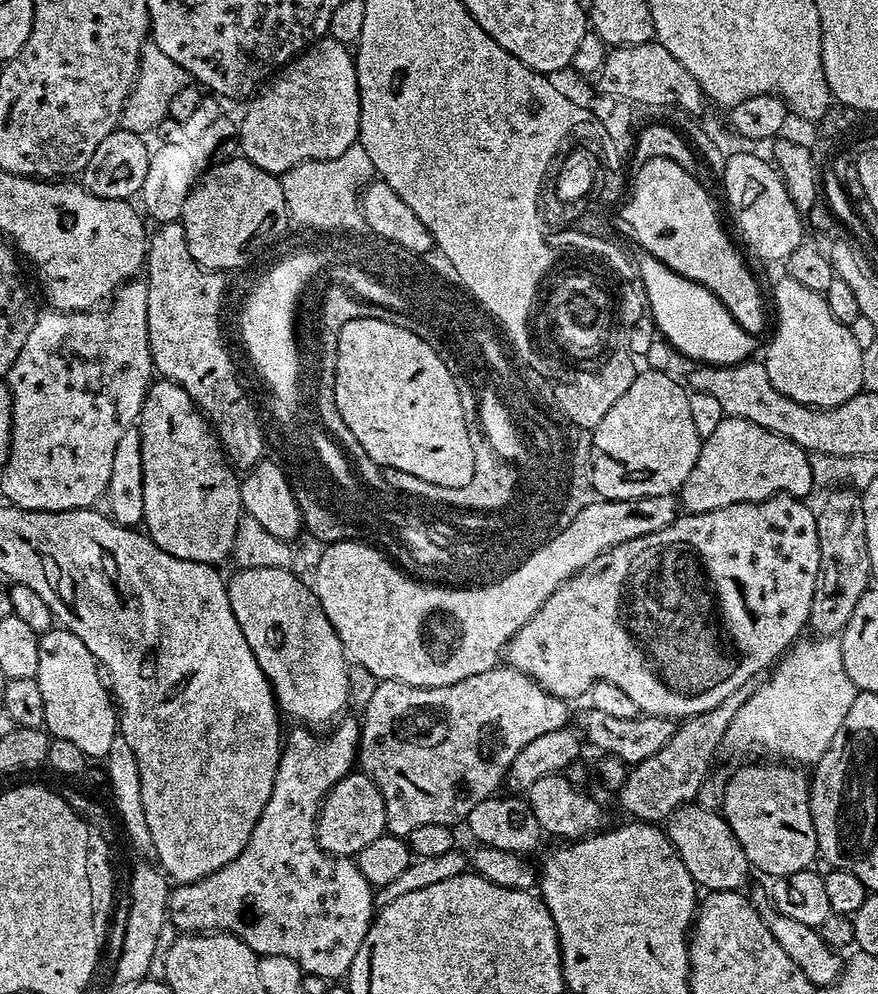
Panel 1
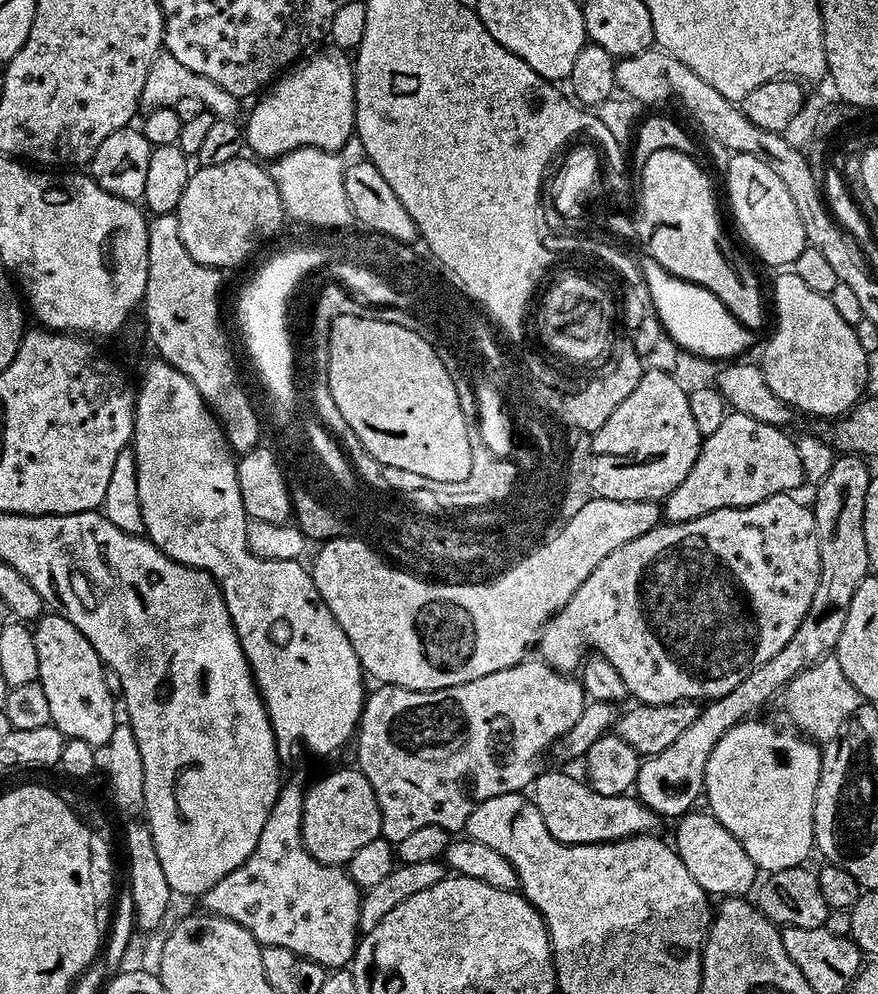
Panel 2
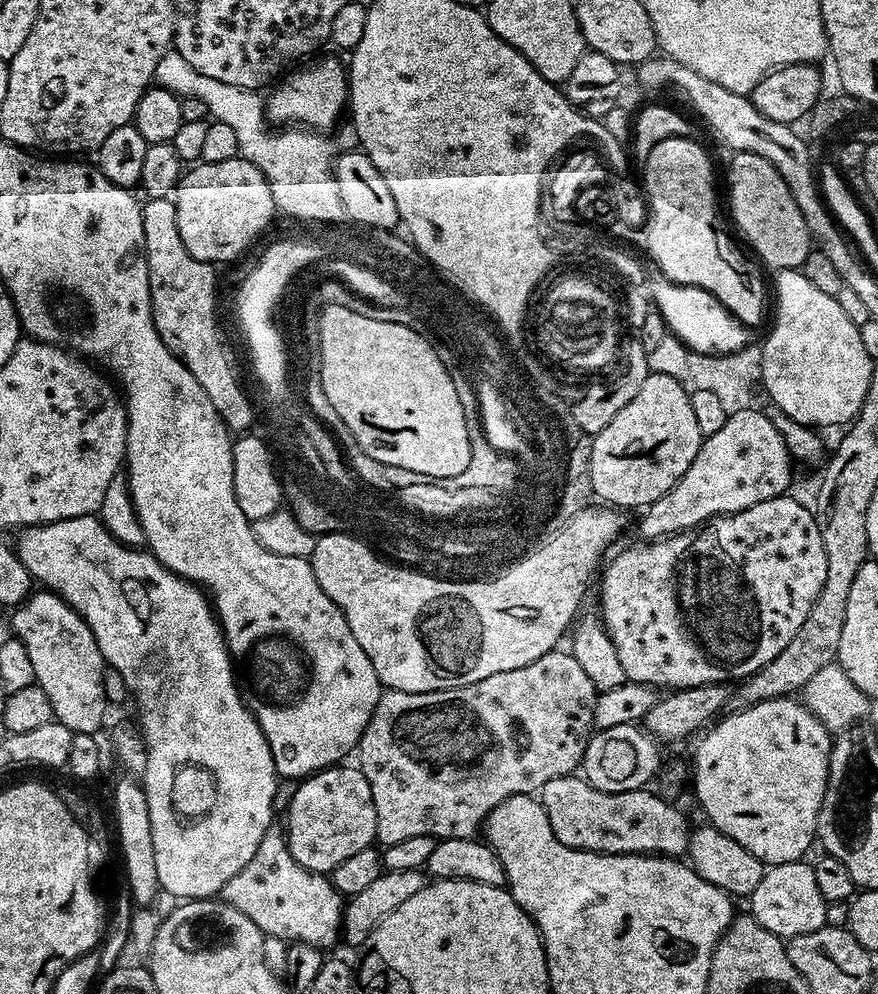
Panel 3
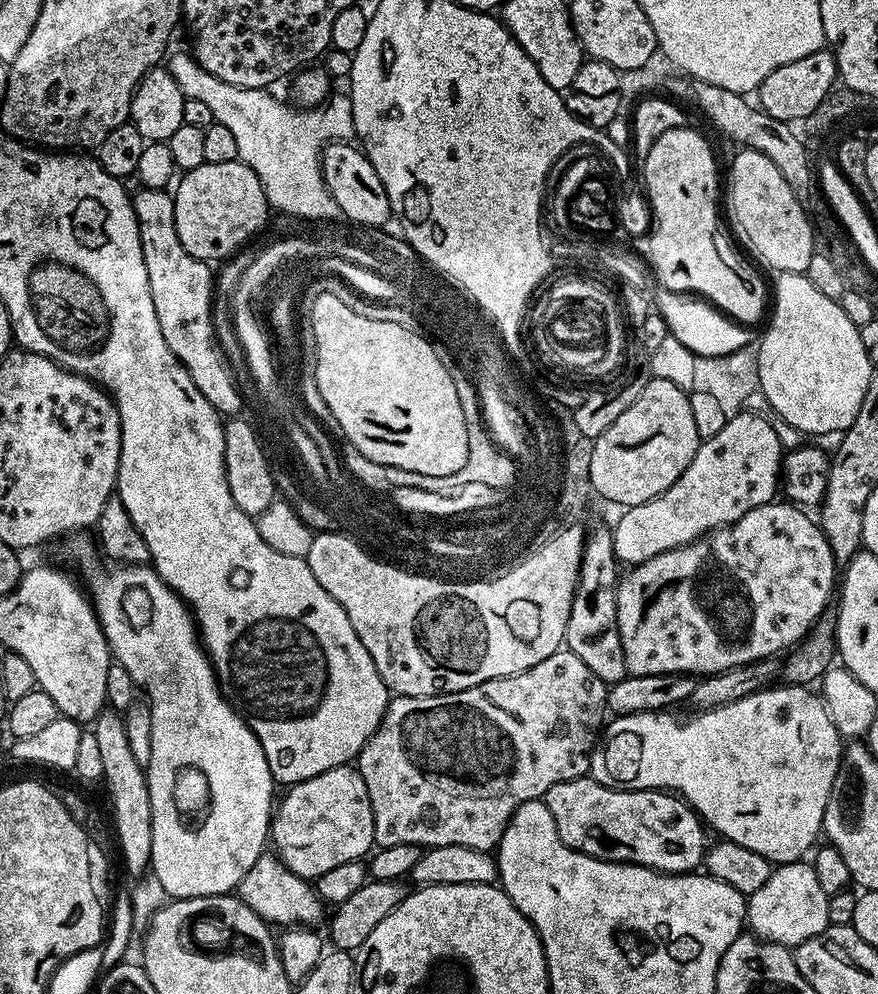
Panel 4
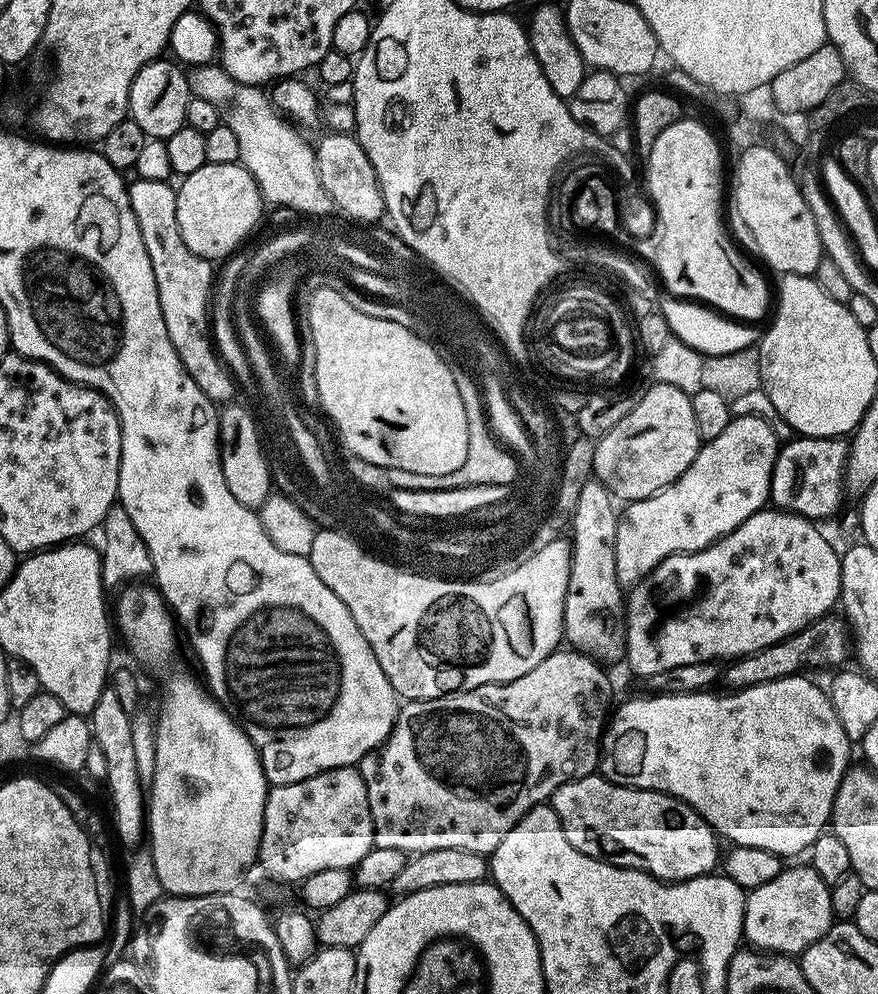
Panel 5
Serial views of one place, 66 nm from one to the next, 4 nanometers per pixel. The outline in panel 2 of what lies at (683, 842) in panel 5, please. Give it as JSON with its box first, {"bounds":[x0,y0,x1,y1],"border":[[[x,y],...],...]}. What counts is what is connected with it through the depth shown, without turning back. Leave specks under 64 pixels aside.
{"bounds":[530,771,661,844],"border":[[[541,771],[530,785],[530,798],[546,822],[546,830],[563,844],[610,844],[628,836],[647,836],[657,831],[661,817],[635,795],[598,794],[583,779],[575,780],[568,772]]]}

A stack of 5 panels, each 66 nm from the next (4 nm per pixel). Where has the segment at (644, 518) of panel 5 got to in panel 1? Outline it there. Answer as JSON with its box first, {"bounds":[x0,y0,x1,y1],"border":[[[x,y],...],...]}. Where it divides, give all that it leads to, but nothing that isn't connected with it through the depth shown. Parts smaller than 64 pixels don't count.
{"bounds":[679,416,814,513],"border":[[[729,416],[714,434],[703,437],[698,462],[680,487],[679,503],[683,507],[685,504],[689,513],[694,513],[768,500],[781,494],[807,497],[807,492],[814,488],[808,457],[809,453],[794,442],[754,422]]]}

